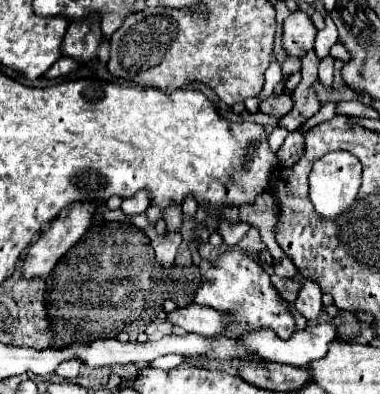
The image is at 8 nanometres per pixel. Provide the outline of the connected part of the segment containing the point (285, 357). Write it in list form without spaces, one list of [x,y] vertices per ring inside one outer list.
[[[322,322],[312,324],[306,330],[296,330],[290,340],[278,340],[274,332],[248,332],[242,336],[242,344],[250,348],[260,360],[290,364],[290,366],[306,366],[314,360],[320,360],[328,352],[328,344],[336,340],[336,326]]]

